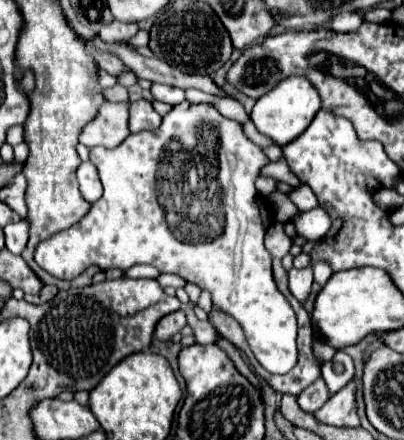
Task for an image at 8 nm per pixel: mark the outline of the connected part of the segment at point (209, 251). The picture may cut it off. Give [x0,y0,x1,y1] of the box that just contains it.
[34,101,296,373]

